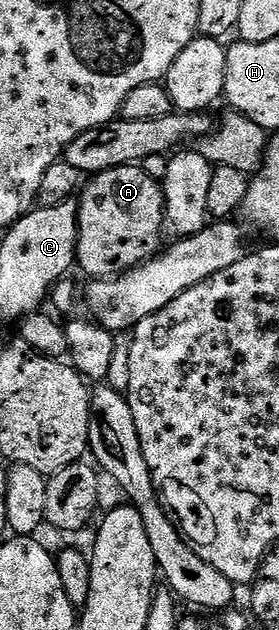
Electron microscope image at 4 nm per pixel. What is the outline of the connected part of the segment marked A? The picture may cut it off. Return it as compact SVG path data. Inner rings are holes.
M125 164L119 168L113 168L112 170L93 173L93 175L85 181L84 187L81 189L78 205L78 255L76 257L76 264L79 269L82 267L83 270L87 272L87 277L105 278L107 276L119 276L122 272L127 272L129 268L134 268L138 264L143 264L145 260L152 259L153 256L157 256L158 253L162 251L164 241L162 241L162 236L158 231L161 230L162 223L165 225L168 220L164 188L159 181L149 177L140 166Z

